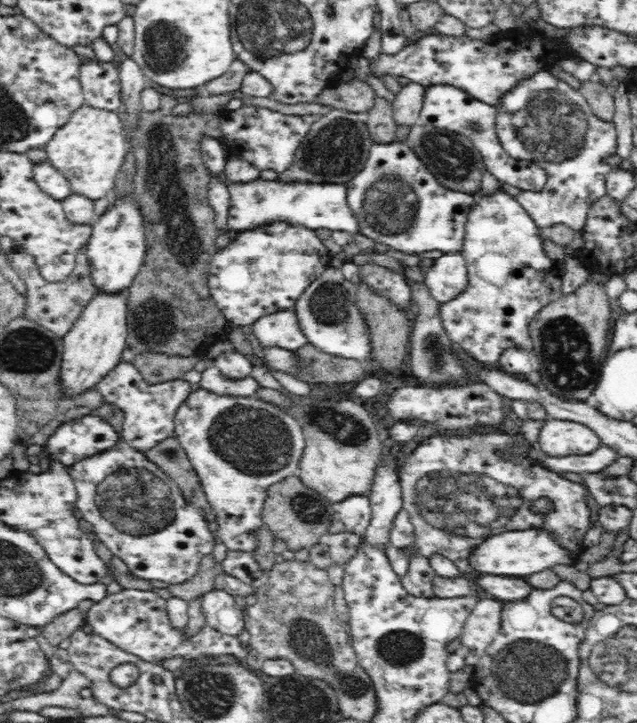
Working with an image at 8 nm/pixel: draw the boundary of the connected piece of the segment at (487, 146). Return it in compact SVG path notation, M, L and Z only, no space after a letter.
M436 85L427 87L424 108L417 124L431 126L432 129L448 130L450 133L470 141L484 161L486 172L498 181L501 190L516 188L519 191L540 192L547 183L546 171L532 161L512 158L504 150L498 137L498 118L500 110L497 106L474 98L465 90L452 85Z

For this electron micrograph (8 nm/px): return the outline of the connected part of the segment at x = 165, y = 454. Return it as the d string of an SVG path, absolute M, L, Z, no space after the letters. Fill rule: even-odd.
M170 435L164 440L160 440L153 447L146 448L143 452L150 462L154 462L158 468L162 468L166 474L164 477L180 484L184 494L190 494L189 500L194 500L194 504L200 510L207 510L209 500L204 498L206 488L202 485L202 479L198 475L196 468L192 462L188 460L186 449L181 445L181 442ZM194 492L200 492L198 498L191 498L196 496Z

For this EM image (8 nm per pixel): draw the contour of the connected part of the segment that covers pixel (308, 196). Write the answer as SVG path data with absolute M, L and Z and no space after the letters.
M224 169L218 170L216 181L218 184L222 184L223 188L226 189L227 196L230 197L230 204L226 208L227 223L236 234L256 232L258 229L270 228L274 224L302 226L304 229L313 231L318 230L318 228L326 228L326 230L331 231L358 233L358 223L354 220L354 215L350 212L350 207L346 202L346 187L344 185L302 180L263 180L259 176L246 183L232 183L226 177Z

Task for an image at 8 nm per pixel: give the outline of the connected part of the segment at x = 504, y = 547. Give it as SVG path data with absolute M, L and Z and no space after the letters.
M528 530L528 532L506 532L500 536L492 536L486 542L482 542L478 548L470 551L468 564L480 574L492 574L492 576L530 576L540 570L546 570L554 564L570 564L570 557L558 550L558 542L550 538L546 532L540 530Z

